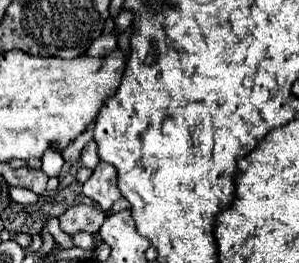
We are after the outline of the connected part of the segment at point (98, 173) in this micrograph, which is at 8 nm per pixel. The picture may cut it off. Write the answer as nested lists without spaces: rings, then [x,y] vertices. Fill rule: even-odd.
[[[99,163],[87,183],[83,183],[83,193],[93,199],[103,211],[109,211],[115,201],[121,199],[117,189],[117,175],[115,167],[109,163]]]

